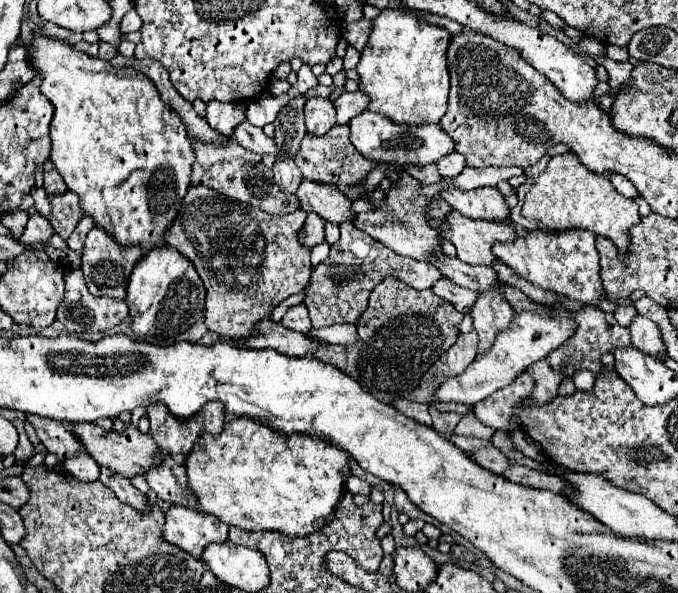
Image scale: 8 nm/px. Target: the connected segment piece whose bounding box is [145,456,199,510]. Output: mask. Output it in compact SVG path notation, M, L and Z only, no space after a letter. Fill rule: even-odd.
M171 456L159 466L153 468L145 474L149 488L153 488L153 492L169 502L169 504L181 504L181 506L189 506L199 510L199 502L197 496L191 492L189 484L187 484L187 476L185 476L185 466L179 464L177 460L173 460Z

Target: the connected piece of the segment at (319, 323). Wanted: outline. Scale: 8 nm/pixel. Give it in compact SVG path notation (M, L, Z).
M341 224L339 228L341 228L339 242L331 246L327 260L313 266L311 280L305 288L303 304L309 310L313 328L325 328L325 326L343 324L343 322L351 322L351 324L357 322L357 318L367 308L367 298L371 290L387 276L393 276L417 290L431 288L431 284L441 276L441 272L437 268L431 268L431 264L423 264L419 260L411 260L407 256L395 254L391 248L373 240L369 234L355 228L353 224Z

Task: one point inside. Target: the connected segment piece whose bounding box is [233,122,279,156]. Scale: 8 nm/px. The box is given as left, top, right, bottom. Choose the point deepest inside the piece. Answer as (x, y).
(249, 137)

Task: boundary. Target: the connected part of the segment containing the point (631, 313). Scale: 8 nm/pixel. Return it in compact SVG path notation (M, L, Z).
M629 304L629 306L617 306L617 310L615 310L615 320L621 324L621 326L629 326L631 324L631 320L637 316L637 308L633 306L633 304Z

